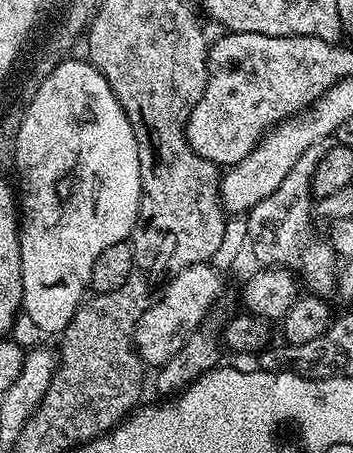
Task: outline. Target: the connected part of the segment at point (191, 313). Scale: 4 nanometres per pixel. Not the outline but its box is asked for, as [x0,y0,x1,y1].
[135,261,224,367]

